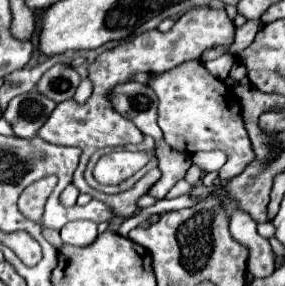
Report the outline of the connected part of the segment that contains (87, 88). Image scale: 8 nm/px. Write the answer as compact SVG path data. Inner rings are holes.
M85 78L85 80L79 84L79 88L77 88L77 92L75 92L73 98L79 104L84 104L89 96L91 96L91 80Z

